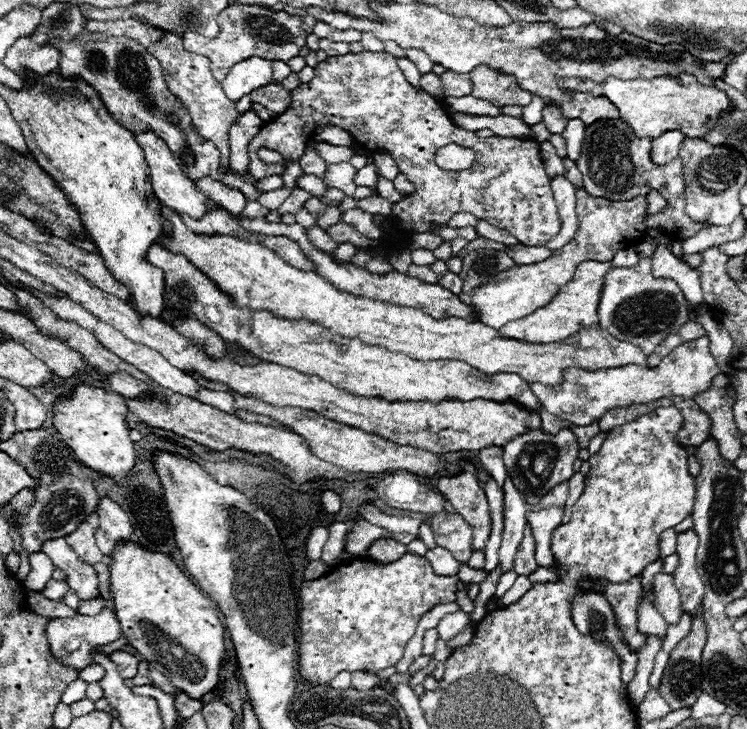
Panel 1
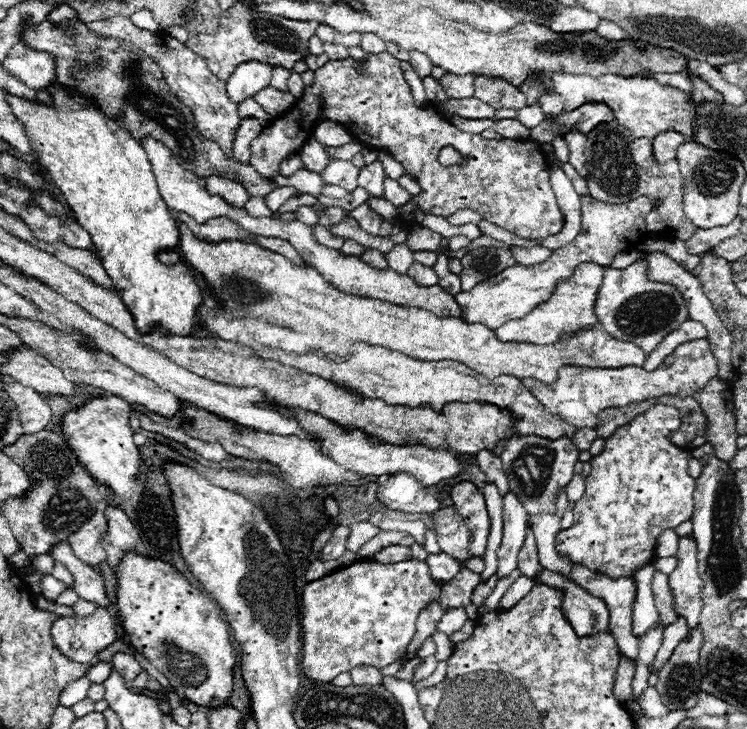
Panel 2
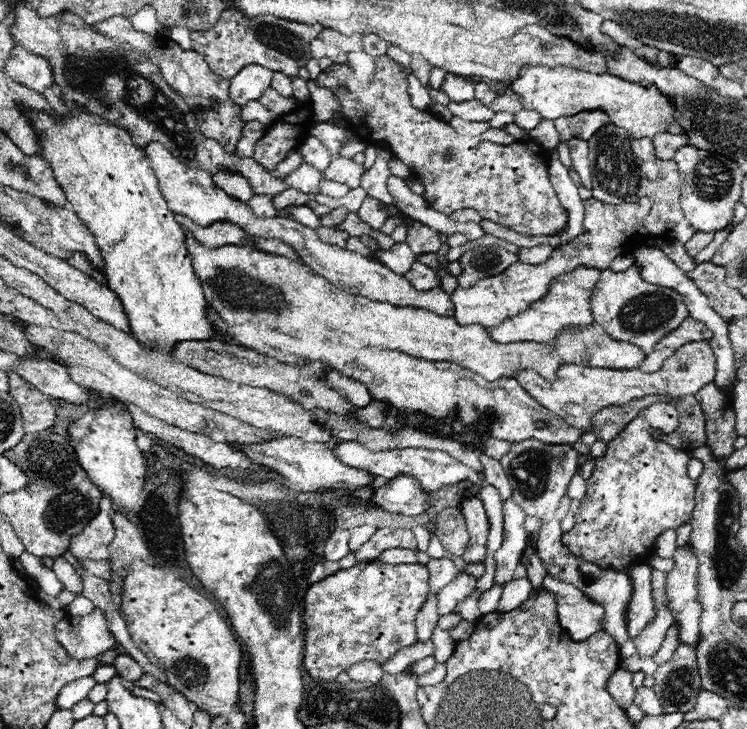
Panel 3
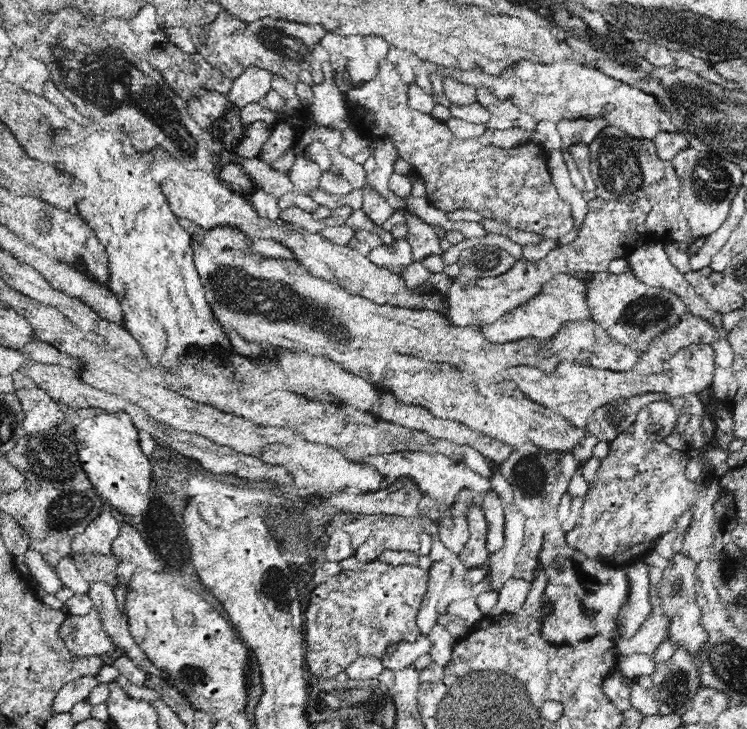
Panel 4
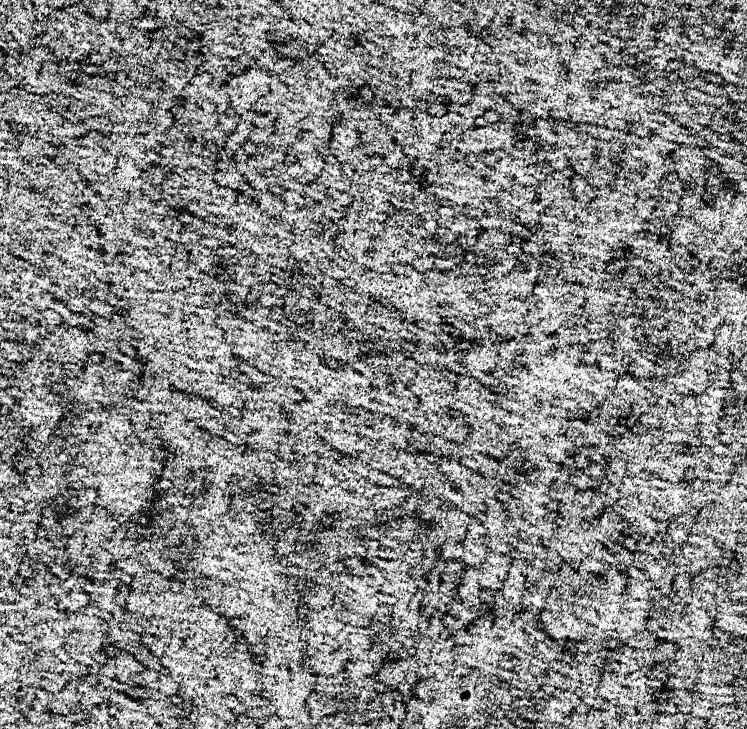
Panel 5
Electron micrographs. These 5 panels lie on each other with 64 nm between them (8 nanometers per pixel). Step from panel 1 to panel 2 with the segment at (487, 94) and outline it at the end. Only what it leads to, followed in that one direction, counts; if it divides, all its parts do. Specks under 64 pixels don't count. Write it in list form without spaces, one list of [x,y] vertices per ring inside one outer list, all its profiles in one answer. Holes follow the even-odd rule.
[[[474,76],[474,98],[490,104],[492,108],[524,108],[526,96],[508,80],[502,78],[488,78],[488,76]]]

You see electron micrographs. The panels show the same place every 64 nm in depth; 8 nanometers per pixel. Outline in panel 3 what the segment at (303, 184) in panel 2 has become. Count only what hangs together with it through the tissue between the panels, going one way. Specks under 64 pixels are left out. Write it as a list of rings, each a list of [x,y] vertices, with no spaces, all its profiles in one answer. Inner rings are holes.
[[[302,164],[298,166],[292,174],[288,174],[284,178],[284,182],[290,186],[290,188],[296,188],[300,192],[306,192],[306,194],[318,194],[320,192],[320,182],[322,182],[322,176],[316,168],[308,166],[308,164]]]

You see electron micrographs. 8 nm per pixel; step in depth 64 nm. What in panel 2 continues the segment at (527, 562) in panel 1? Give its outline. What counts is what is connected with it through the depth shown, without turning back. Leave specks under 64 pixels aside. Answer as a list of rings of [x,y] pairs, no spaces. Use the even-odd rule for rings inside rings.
[[[528,528],[526,530],[526,538],[524,538],[524,546],[518,554],[518,570],[522,574],[526,574],[528,578],[534,578],[534,574],[540,574],[542,566],[538,562],[538,552],[536,552],[536,542],[534,542],[534,534]]]

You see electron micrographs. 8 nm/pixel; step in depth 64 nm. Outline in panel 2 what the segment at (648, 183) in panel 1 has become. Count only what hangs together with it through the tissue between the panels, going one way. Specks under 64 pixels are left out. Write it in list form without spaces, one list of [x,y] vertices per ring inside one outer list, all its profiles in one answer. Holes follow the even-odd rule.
[[[616,120],[602,122],[588,134],[588,142],[584,148],[586,156],[586,182],[590,196],[602,202],[620,204],[624,198],[646,196],[651,199],[654,208],[646,218],[646,230],[659,233],[670,238],[686,241],[698,230],[682,212],[682,174],[680,166],[674,160],[672,168],[662,168],[660,162],[652,156],[652,140],[634,138],[628,142],[628,130],[620,126]]]

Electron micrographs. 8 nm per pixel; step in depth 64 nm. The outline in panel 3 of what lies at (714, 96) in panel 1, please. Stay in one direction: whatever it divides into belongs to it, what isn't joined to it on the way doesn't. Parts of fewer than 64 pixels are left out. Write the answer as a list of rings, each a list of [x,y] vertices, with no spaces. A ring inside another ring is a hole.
[[[528,66],[520,72],[520,76],[512,82],[512,90],[520,94],[522,106],[530,110],[538,110],[542,118],[556,120],[560,116],[572,116],[580,110],[602,108],[608,110],[612,122],[634,138],[654,138],[660,132],[684,134],[684,130],[674,120],[674,104],[670,96],[662,94],[656,86],[642,86],[638,82],[628,82],[614,74],[590,74],[576,72],[572,68],[544,68],[544,66]]]

